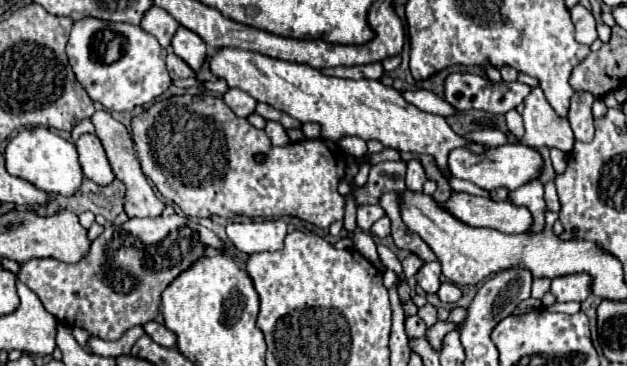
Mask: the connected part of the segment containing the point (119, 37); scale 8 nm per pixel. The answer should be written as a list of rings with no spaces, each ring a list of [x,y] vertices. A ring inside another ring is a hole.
[[[95,17],[75,21],[67,43],[67,57],[85,87],[89,97],[109,111],[127,111],[141,107],[159,97],[169,85],[171,77],[165,69],[167,51],[157,39],[137,25],[113,23]]]

